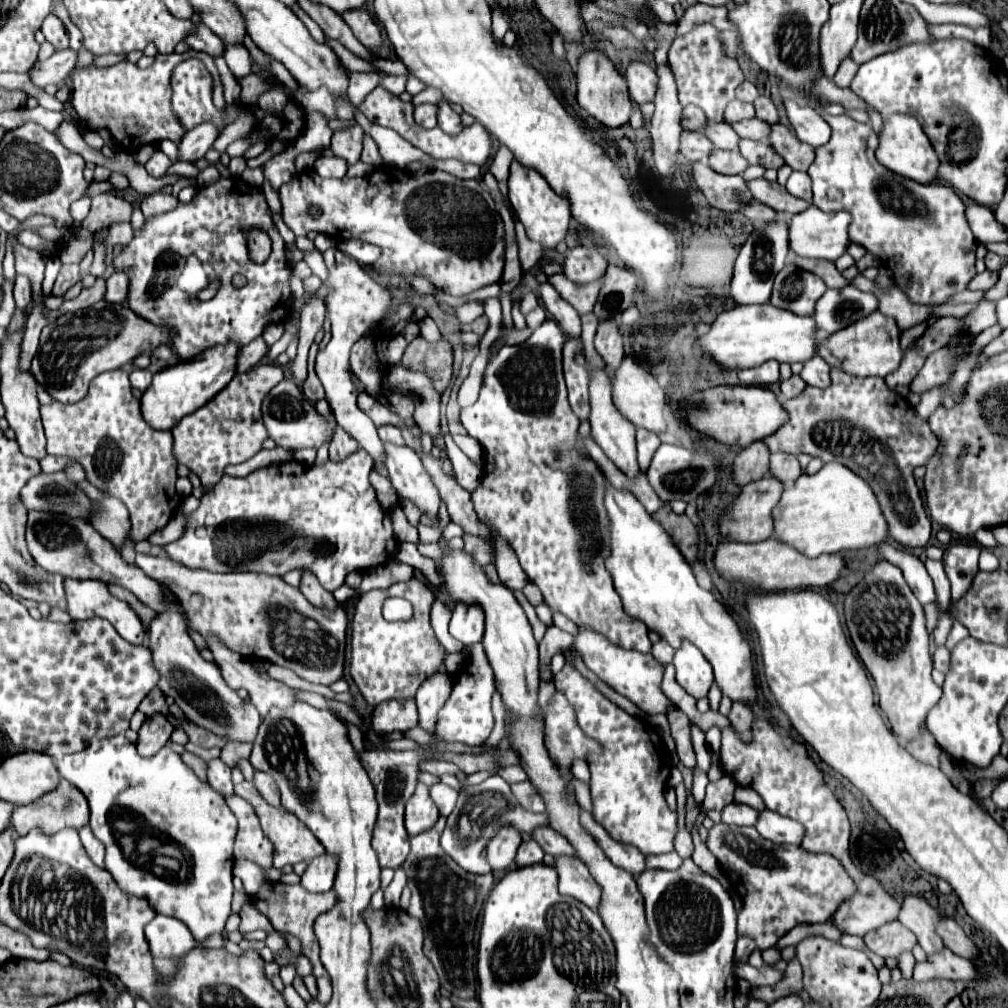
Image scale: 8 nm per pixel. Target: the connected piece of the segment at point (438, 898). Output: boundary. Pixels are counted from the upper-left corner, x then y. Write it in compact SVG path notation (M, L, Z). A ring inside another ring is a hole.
M439 817L439 821L437 821L431 829L427 829L427 831L423 831L423 833L411 837L411 853L409 853L409 857L405 859L405 871L407 871L407 887L411 889L413 895L411 895L411 905L409 905L407 913L409 913L409 915L415 915L415 917L421 921L421 925L423 925L423 931L425 931L425 945L423 945L423 949L425 949L425 955L429 957L429 961L433 963L437 975L439 975L441 987L447 989L449 993L453 993L453 995L459 997L459 999L475 999L475 997L477 997L477 987L479 987L479 979L477 979L477 943L475 943L475 935L477 935L477 917L481 915L481 909L483 909L483 905L485 905L485 901L487 901L487 897L489 897L489 891L491 891L491 887L493 887L493 875L491 875L491 873L473 875L473 873L469 873L469 871L463 871L463 869L443 851L441 843L439 843L443 829L445 829L445 819Z

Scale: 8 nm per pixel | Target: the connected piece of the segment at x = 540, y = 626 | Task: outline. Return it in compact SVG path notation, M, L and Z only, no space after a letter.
M512 590L512 592L514 593L517 601L524 609L525 614L527 615L528 620L532 626L534 637L537 642L539 642L542 639L542 636L544 636L547 630L547 626L539 620L536 615L535 609L533 609L534 607L527 601L522 591Z

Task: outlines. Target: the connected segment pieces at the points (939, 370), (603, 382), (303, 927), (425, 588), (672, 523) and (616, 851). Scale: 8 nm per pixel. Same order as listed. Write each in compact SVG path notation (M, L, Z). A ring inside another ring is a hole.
M937 349L933 351L927 359L919 375L911 383L911 393L925 393L933 389L935 385L941 385L949 377L949 365L951 365L951 353L947 349Z
M587 369L589 373L589 403L591 403L591 435L595 439L595 443L605 451L605 455L627 475L627 477L635 477L637 473L641 473L641 469L637 467L637 451L635 451L635 425L629 423L629 419L625 419L619 409L613 405L611 401L611 381L609 375L605 373L605 369Z
M265 881L263 887L255 895L249 897L249 901L259 913L263 913L269 919L269 923L273 925L275 931L287 931L289 935L293 935L301 941L303 955L307 955L313 963L313 975L315 975L317 987L319 987L319 997L317 999L325 1005L331 999L331 977L327 975L325 967L319 961L319 943L317 943L315 933L313 933L313 921L337 903L335 891L331 889L331 891L325 891L325 893L309 893L301 885L285 885L281 881Z
M409 579L403 583L395 583L387 589L373 589L359 597L355 615L351 621L353 629L353 659L351 659L351 677L363 693L365 701L375 707L387 699L409 699L415 697L419 683L433 671L437 671L443 663L445 649L437 641L429 613L431 605L437 599L437 589L427 585L421 579ZM389 597L403 597L413 605L413 615L407 621L385 621L381 615L383 601Z
M663 505L661 509L657 509L651 517L657 523L661 523L661 527L669 533L671 541L675 543L675 547L685 557L685 561L691 563L697 557L697 547L693 545L697 541L697 529L691 523L691 519L685 513L683 515L673 513L673 509L669 505Z
M581 809L581 823L591 835L595 835L599 847L605 851L605 855L611 859L611 863L633 873L635 877L645 871L645 857L641 855L641 851L635 849L633 845L623 845L623 843L611 839L611 835L607 835L603 831L603 827L597 825L595 819L591 817L591 813L585 809Z

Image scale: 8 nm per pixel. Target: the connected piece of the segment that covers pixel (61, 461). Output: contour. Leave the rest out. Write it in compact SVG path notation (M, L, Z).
M45 455L39 465L41 465L41 471L43 473L55 473L55 471L61 471L65 467L67 459L65 457L51 457L51 455Z

